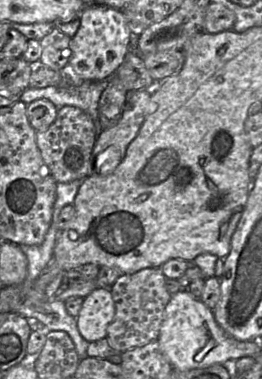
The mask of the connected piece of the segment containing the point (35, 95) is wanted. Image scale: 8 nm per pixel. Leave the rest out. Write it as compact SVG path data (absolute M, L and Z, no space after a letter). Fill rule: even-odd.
M64 73L60 86L27 88L19 100L28 105L37 99L47 99L58 109L63 106L77 107L90 116L98 137L102 131L98 112L99 100L106 87L107 81L76 81L70 73Z

